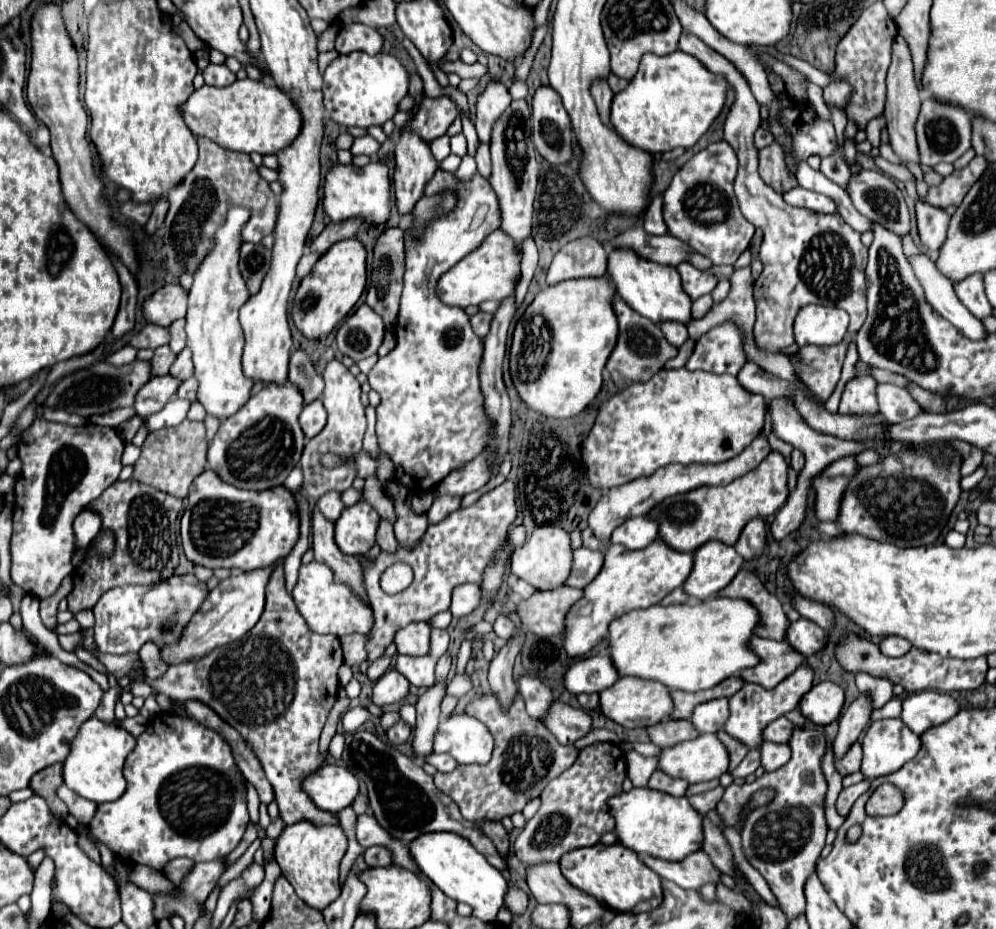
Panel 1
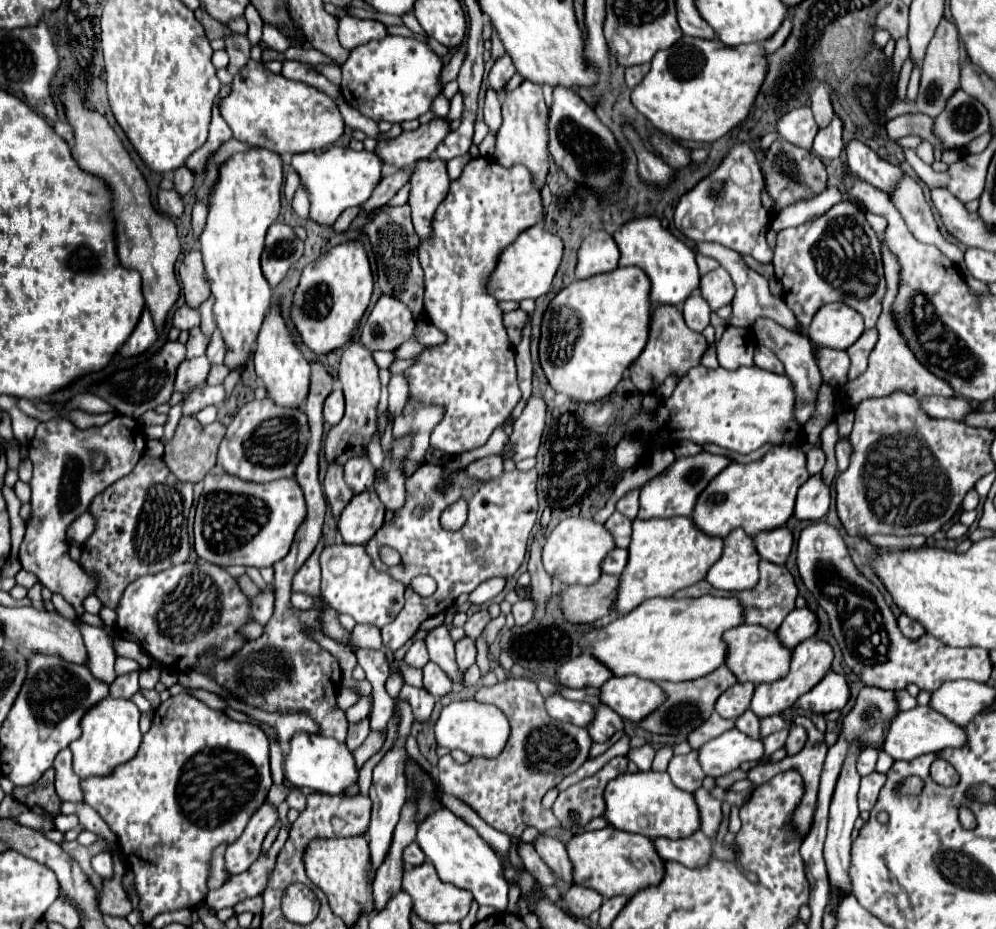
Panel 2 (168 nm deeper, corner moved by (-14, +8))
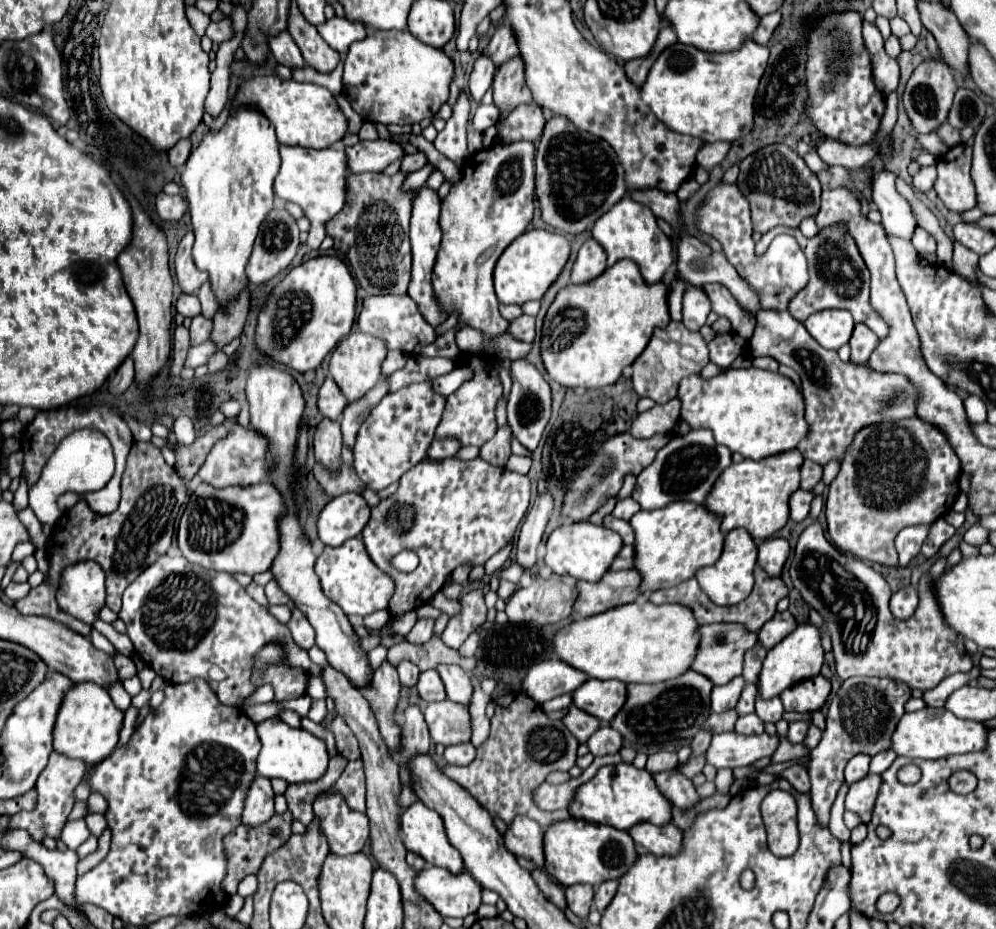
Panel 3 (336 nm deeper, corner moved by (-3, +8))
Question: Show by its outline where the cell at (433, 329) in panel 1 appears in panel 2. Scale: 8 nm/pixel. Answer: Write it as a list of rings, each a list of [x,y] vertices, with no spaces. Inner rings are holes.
[[[476,157],[470,159],[462,171],[462,177],[450,183],[450,191],[446,199],[438,205],[434,221],[432,221],[432,237],[422,241],[418,247],[420,265],[424,269],[424,311],[430,321],[448,335],[448,341],[430,347],[428,351],[416,357],[416,365],[406,369],[406,377],[410,381],[410,395],[420,399],[422,403],[440,403],[446,407],[444,419],[432,431],[430,445],[448,451],[450,455],[464,453],[476,447],[482,447],[492,431],[504,423],[504,419],[512,413],[522,393],[516,379],[516,363],[514,363],[514,345],[510,343],[504,331],[504,313],[498,307],[498,301],[488,293],[488,279],[496,267],[500,253],[514,243],[514,239],[540,223],[544,217],[544,205],[540,191],[536,191],[532,183],[532,173],[526,167],[500,167],[492,157]]]

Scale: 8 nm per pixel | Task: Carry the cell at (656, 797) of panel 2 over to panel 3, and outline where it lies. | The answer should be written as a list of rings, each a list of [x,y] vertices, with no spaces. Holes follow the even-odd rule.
[[[629,763],[601,767],[601,771],[589,783],[583,783],[577,789],[573,807],[569,807],[569,811],[577,819],[597,823],[597,825],[599,823],[611,825],[623,831],[629,831],[633,825],[643,821],[649,821],[657,827],[663,827],[673,821],[671,801],[657,789],[653,775],[647,773],[645,769],[635,769]]]

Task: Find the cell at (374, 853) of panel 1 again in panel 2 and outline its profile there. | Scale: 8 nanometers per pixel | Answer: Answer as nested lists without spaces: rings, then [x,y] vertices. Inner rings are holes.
[[[412,843],[412,845],[408,845],[408,847],[404,849],[404,867],[406,867],[406,869],[418,867],[418,865],[424,863],[424,861],[426,861],[426,855],[420,851],[420,847],[418,847],[416,843]]]

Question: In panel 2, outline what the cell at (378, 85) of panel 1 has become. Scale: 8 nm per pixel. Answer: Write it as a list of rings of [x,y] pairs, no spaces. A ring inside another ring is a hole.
[[[388,35],[382,41],[370,41],[352,49],[348,61],[342,65],[342,95],[346,103],[358,109],[362,115],[374,121],[388,121],[388,123],[404,123],[410,119],[418,119],[420,115],[428,113],[432,101],[442,93],[440,73],[442,73],[442,59],[436,55],[426,43],[414,37],[398,37]]]

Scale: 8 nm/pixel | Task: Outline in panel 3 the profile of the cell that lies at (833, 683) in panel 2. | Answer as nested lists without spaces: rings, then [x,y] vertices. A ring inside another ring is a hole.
[[[817,675],[813,679],[797,683],[797,687],[791,687],[789,691],[783,691],[781,701],[785,705],[785,711],[813,713],[825,705],[829,693],[831,693],[831,681],[823,675]]]

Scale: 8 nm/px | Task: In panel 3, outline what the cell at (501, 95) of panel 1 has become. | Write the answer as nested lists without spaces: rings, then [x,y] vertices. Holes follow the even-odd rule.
[[[499,27],[495,31],[495,35],[491,37],[485,55],[493,61],[493,65],[499,69],[503,63],[507,63],[509,59],[517,57],[517,43],[513,43],[513,31],[509,31],[509,27]]]

